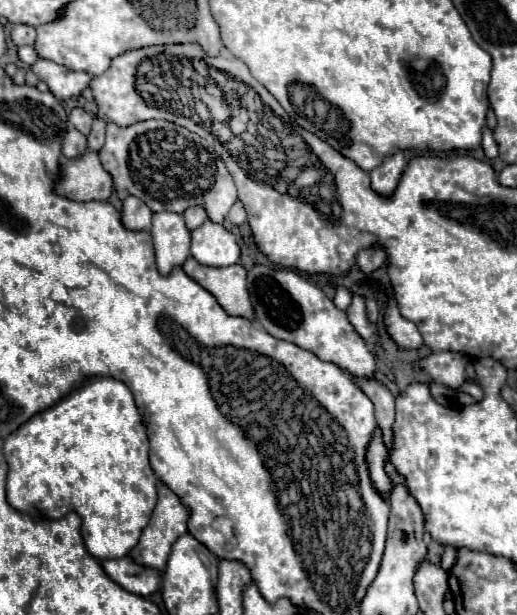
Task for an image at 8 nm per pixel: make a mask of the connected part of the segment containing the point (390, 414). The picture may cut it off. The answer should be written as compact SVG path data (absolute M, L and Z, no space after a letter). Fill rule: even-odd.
M353 376L353 380L355 380L355 384L359 384L359 388L375 404L377 426L383 430L387 446L391 446L391 426L393 426L393 420L395 420L395 398L393 398L393 394L377 378L357 378L357 376Z

